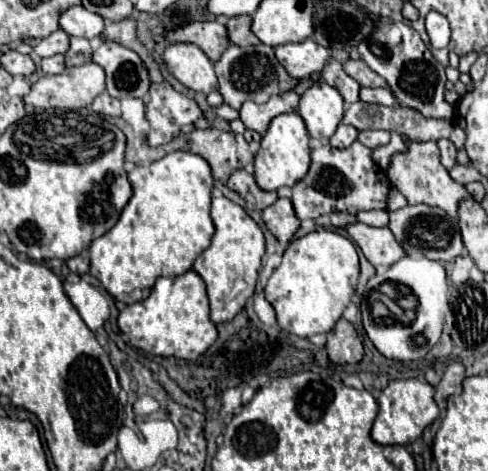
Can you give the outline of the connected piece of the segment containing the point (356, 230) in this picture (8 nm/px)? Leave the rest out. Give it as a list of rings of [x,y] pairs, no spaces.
[[[355,223],[355,225],[349,225],[347,231],[353,237],[353,241],[359,245],[359,249],[363,251],[367,261],[375,267],[393,265],[401,257],[407,255],[403,251],[403,247],[399,247],[399,241],[395,239],[395,235],[391,235],[391,231],[387,227],[375,229],[375,227],[369,227],[363,223]]]

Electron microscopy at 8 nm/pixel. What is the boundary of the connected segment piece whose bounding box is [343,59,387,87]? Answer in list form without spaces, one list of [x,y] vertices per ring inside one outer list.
[[[363,59],[345,61],[343,71],[349,77],[353,77],[361,87],[387,87],[385,79],[375,75],[375,71],[371,71],[371,67],[367,67],[367,63],[363,63]]]

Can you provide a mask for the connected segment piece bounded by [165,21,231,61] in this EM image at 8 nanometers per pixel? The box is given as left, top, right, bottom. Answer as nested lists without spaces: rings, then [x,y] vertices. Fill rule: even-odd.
[[[219,21],[189,23],[185,27],[169,31],[165,37],[169,41],[183,41],[197,45],[199,49],[205,51],[205,55],[211,61],[217,61],[219,55],[223,55],[223,51],[231,45],[231,41],[227,39],[227,27]]]

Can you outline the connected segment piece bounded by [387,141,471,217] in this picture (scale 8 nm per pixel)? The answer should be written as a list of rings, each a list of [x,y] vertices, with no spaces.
[[[427,141],[427,143],[407,143],[409,151],[407,153],[399,153],[391,159],[391,167],[387,169],[387,177],[391,181],[393,187],[397,187],[405,199],[409,201],[409,205],[419,205],[425,203],[429,207],[439,207],[443,211],[447,211],[451,217],[457,217],[457,209],[459,203],[463,199],[469,199],[471,195],[465,191],[463,185],[455,183],[447,169],[441,165],[439,161],[439,147],[435,141]]]

